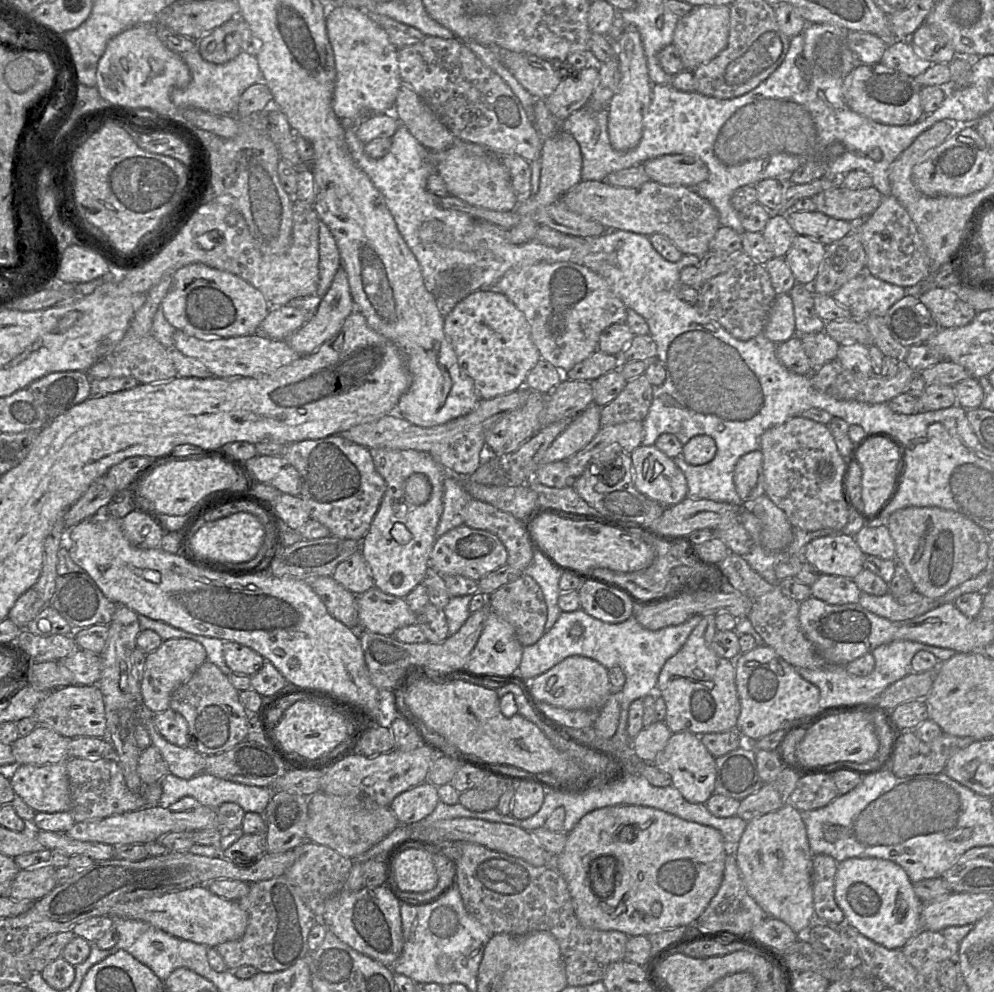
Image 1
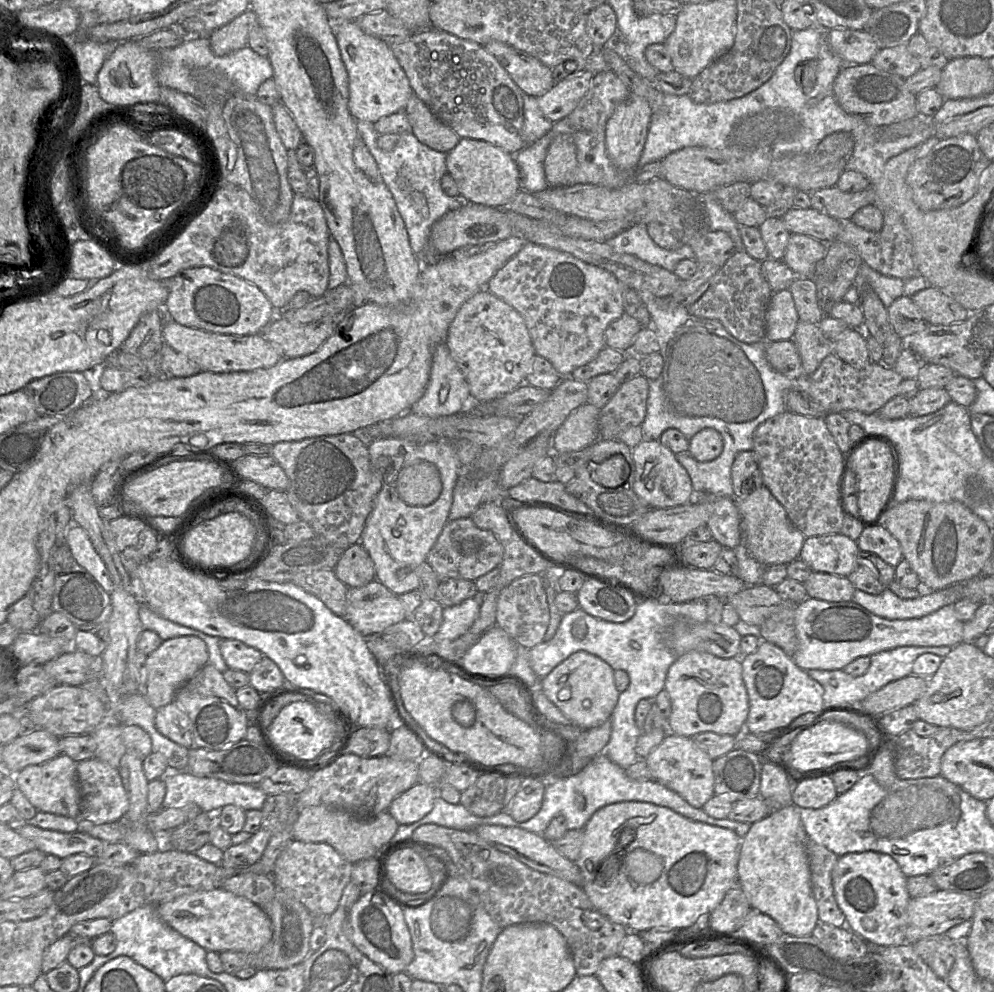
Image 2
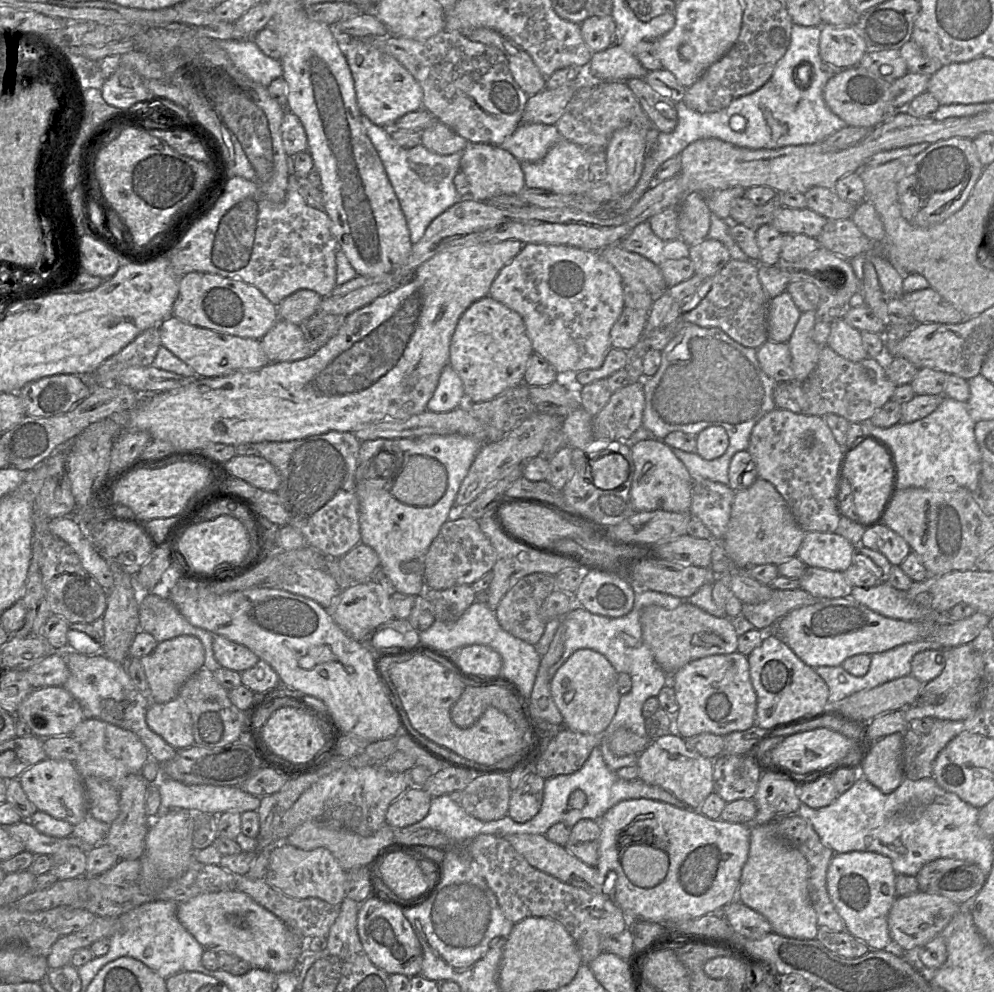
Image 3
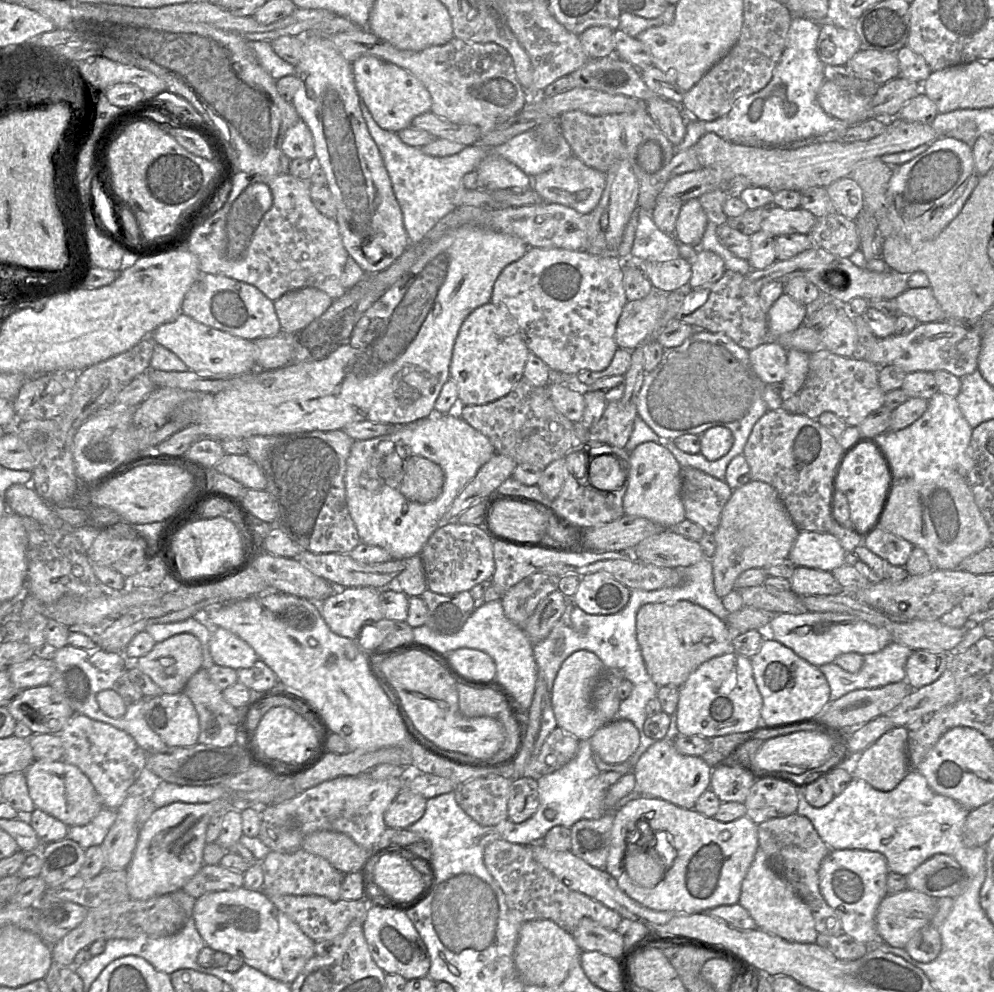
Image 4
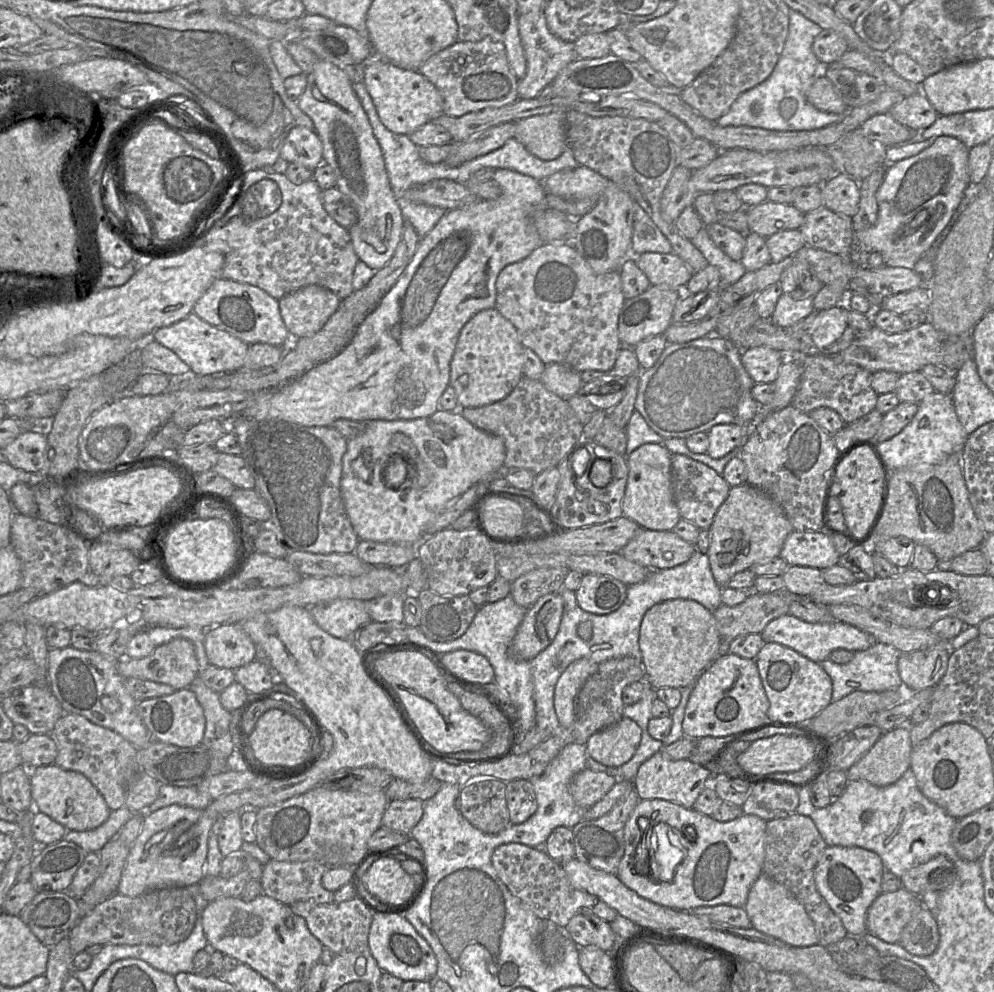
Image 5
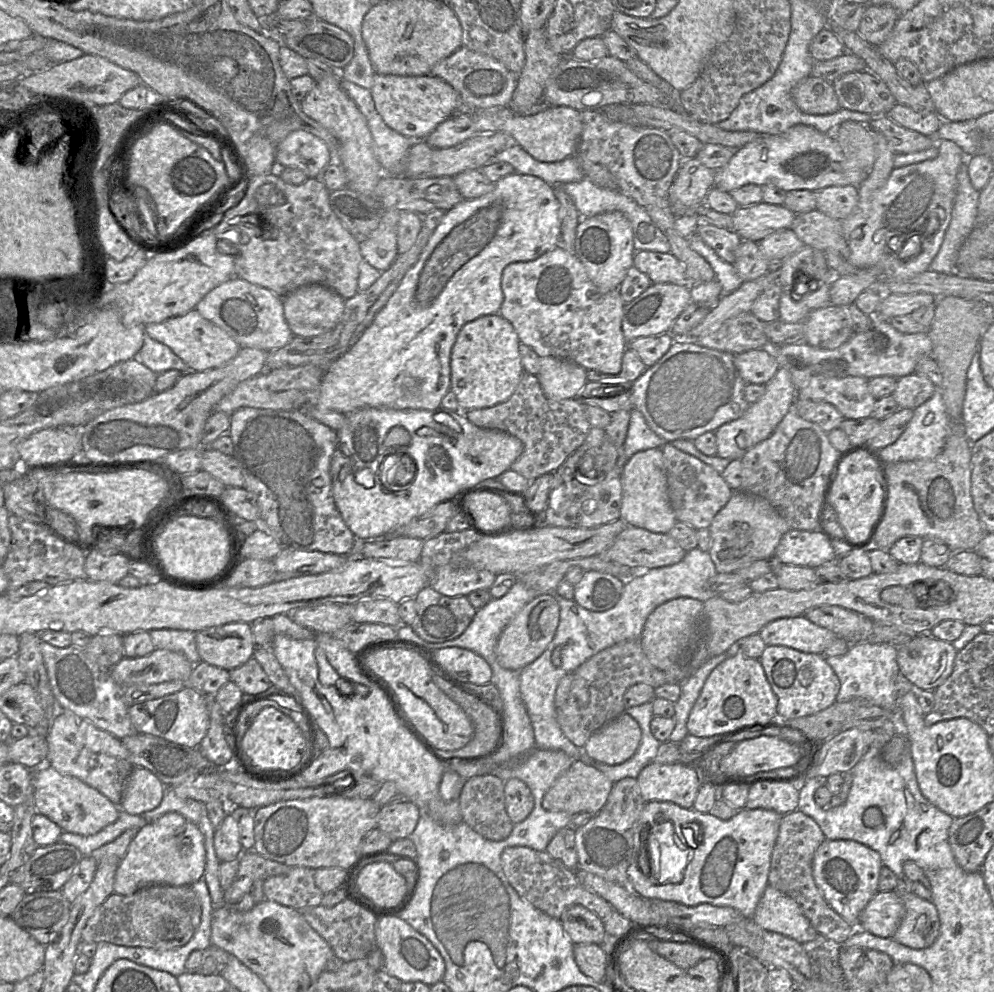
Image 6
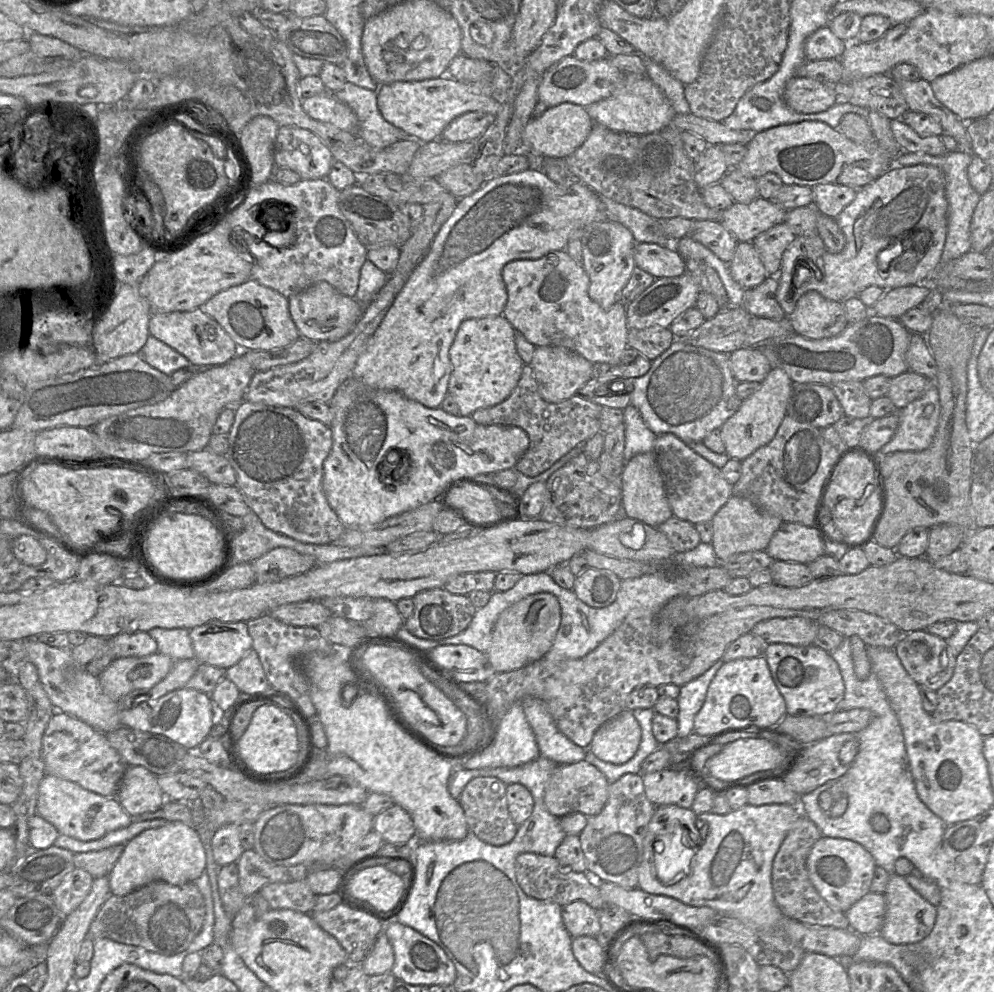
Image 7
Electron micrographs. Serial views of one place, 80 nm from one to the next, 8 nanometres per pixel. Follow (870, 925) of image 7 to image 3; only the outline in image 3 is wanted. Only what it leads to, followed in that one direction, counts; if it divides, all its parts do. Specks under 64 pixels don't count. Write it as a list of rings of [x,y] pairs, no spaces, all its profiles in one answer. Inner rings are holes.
[[[918,891],[898,896],[888,914],[888,928],[893,947],[904,951],[918,948],[938,935],[960,911],[960,905],[947,897]]]

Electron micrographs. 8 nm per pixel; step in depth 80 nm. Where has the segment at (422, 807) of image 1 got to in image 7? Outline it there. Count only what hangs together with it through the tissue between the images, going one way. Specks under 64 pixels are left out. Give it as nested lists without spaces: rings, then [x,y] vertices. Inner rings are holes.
[[[398,804],[374,817],[373,830],[378,832],[386,843],[412,843],[416,839],[412,817]]]

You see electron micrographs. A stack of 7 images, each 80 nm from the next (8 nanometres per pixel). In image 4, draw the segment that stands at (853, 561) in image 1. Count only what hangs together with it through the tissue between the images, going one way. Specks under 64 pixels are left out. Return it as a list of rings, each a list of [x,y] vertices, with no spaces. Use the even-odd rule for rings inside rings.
[[[800,531],[788,559],[797,567],[832,572],[845,565],[846,553],[831,533]]]

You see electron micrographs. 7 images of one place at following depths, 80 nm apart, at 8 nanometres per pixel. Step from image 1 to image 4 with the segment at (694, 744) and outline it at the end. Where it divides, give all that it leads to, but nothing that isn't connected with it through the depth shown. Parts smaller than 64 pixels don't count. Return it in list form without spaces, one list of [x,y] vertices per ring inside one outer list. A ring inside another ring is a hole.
[[[662,739],[651,745],[633,767],[636,779],[634,791],[685,809],[694,809],[701,794],[710,788],[712,769],[702,757],[680,754],[674,746],[674,741]]]

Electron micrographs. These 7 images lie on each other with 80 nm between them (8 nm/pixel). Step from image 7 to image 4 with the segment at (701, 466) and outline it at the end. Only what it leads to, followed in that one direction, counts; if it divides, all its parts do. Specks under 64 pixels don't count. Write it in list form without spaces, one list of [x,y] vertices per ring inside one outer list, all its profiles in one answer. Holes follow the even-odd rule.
[[[681,467],[681,500],[685,518],[713,534],[732,489],[722,480],[691,467]]]

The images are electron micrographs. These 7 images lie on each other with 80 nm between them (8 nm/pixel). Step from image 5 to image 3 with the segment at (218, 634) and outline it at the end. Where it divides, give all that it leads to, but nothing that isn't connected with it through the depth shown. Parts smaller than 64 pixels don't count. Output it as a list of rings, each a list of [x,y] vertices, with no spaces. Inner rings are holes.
[[[214,635],[212,648],[221,667],[240,673],[252,668],[259,660],[248,647],[221,635]]]

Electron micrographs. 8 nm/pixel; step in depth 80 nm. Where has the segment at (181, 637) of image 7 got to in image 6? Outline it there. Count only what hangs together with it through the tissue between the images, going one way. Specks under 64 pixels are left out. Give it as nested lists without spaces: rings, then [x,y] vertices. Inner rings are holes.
[[[154,629],[149,631],[155,648],[183,654],[193,665],[201,662],[196,646],[196,632],[177,629]]]

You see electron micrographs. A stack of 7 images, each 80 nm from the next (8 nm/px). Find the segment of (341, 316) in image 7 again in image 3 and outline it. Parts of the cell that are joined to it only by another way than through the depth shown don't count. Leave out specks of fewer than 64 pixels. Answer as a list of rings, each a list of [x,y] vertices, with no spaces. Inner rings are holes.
[[[298,290],[277,306],[278,317],[290,323],[302,325],[317,313],[322,299],[315,291]]]

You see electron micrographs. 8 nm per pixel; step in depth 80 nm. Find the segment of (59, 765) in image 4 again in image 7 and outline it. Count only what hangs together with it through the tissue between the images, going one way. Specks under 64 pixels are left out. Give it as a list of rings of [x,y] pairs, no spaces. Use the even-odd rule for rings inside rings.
[[[46,773],[38,788],[37,814],[53,824],[60,834],[82,841],[102,838],[107,833],[129,826],[133,818],[116,797],[105,797],[81,785]]]

